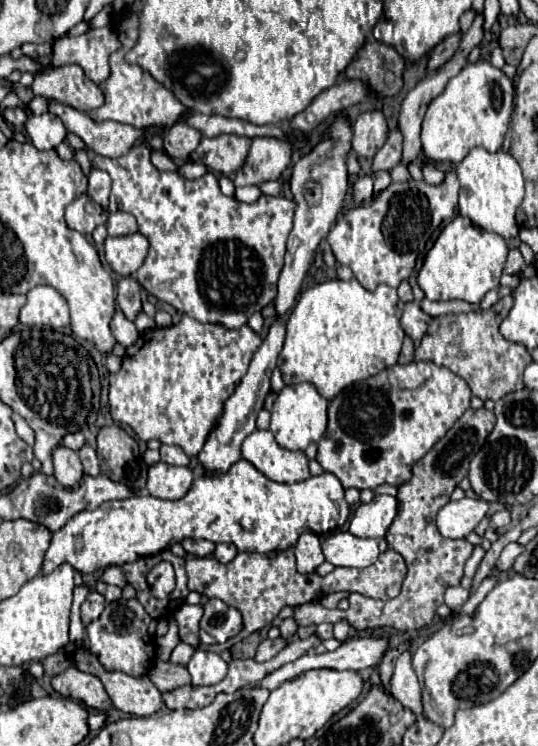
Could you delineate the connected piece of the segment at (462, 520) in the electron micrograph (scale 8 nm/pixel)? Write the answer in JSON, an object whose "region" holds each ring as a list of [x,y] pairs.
{"region":[[[465,496],[457,502],[447,502],[437,514],[437,528],[445,538],[465,538],[487,516],[489,504],[479,498]]]}

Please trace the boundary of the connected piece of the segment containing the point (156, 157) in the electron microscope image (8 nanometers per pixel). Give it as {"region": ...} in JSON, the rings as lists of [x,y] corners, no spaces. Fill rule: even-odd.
{"region":[[[161,150],[151,152],[151,164],[153,164],[155,168],[159,168],[159,170],[177,170],[175,162],[173,162],[165,152],[161,152]]]}

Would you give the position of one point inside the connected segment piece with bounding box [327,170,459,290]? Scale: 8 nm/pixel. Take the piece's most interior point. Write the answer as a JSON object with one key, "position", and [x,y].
{"position":[380,241]}

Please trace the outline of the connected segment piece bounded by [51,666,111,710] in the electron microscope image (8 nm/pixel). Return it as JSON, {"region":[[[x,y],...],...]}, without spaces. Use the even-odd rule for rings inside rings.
{"region":[[[75,666],[57,674],[51,680],[51,686],[61,696],[79,700],[89,708],[95,708],[95,710],[109,710],[111,708],[111,700],[109,700],[107,692],[101,686],[97,686],[97,676],[85,674]]]}

